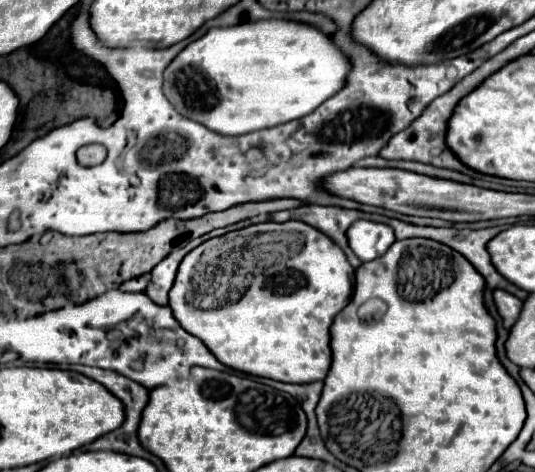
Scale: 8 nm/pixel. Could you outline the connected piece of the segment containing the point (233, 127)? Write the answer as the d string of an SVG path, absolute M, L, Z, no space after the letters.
M259 20L227 28L211 28L205 36L183 48L165 70L163 92L179 114L225 136L241 136L273 128L311 114L319 104L337 94L351 70L351 60L317 26L295 20Z

